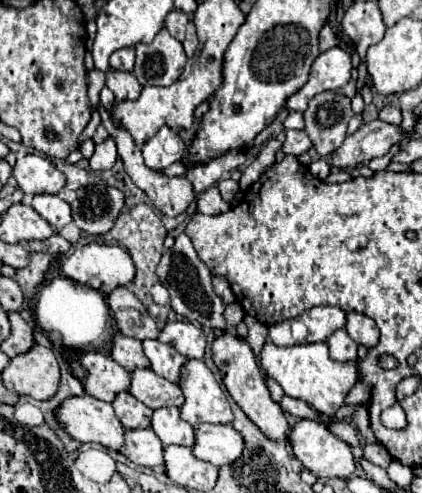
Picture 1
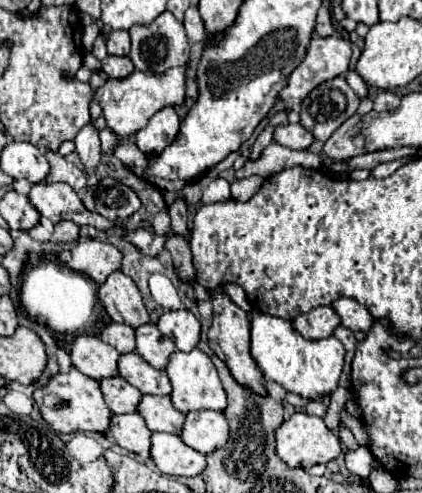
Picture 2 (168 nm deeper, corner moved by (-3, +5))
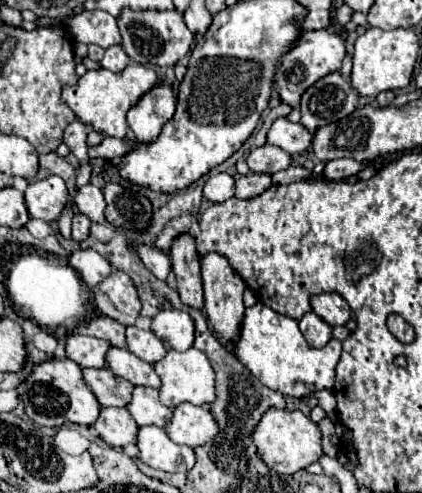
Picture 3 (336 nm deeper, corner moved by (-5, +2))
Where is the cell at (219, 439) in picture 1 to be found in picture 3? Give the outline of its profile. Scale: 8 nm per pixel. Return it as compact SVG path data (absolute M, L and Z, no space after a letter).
M183 402L173 408L173 416L165 426L165 432L175 444L195 448L209 442L217 434L217 422L209 410Z

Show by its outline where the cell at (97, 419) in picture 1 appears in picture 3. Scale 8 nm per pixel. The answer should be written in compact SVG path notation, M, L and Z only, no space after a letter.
M51 358L35 364L31 374L27 374L23 380L23 392L19 394L19 400L25 408L25 414L33 422L53 428L63 426L65 422L87 428L93 424L93 420L97 420L99 412L97 398L93 392L89 392L89 388L85 388L85 380L81 380L81 368L69 358Z

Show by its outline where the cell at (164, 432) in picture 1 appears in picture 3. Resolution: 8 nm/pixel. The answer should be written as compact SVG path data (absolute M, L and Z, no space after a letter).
M135 386L133 388L133 398L127 404L127 410L131 412L133 420L139 426L159 426L163 428L169 422L169 416L173 414L171 408L163 406L157 396L157 388L149 386Z

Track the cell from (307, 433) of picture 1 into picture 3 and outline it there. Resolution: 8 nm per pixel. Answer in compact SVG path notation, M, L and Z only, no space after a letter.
M269 408L259 424L253 430L251 436L257 456L275 472L279 474L293 474L301 468L307 468L311 462L319 460L323 454L321 450L321 430L319 426L307 418L301 410L279 410L279 408Z

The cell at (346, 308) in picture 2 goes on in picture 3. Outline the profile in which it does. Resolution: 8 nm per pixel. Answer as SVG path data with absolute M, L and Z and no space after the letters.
M315 294L309 298L311 300L311 308L313 312L325 320L329 326L341 326L345 324L349 318L353 318L353 312L349 308L349 304L339 296L339 294Z

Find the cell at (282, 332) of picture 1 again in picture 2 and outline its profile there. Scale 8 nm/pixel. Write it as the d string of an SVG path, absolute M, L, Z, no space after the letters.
M315 307L309 313L303 313L299 317L295 317L293 327L299 335L303 335L305 339L323 339L333 335L333 331L337 329L339 315L335 313L333 307Z

